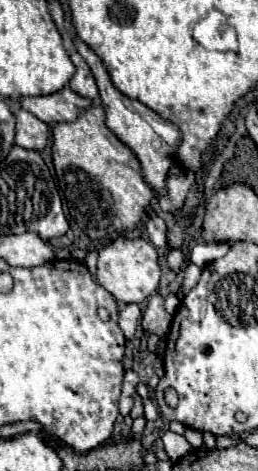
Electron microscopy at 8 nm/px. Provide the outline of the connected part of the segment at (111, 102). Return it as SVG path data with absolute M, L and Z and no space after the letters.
M75 39L75 47L79 51L79 55L87 61L87 65L91 67L91 73L97 81L97 87L99 87L99 93L101 93L101 105L105 109L105 123L107 127L113 131L113 135L123 143L127 145L133 155L139 159L139 165L141 165L141 171L143 171L143 179L147 185L151 185L151 189L165 197L167 195L167 173L169 173L169 167L173 163L173 153L175 149L179 147L181 143L181 131L177 125L173 123L167 123L163 121L153 109L145 107L143 103L135 101L135 99L129 99L127 95L123 95L121 91L117 91L107 75L107 69L105 65L99 61L99 57L79 39Z

